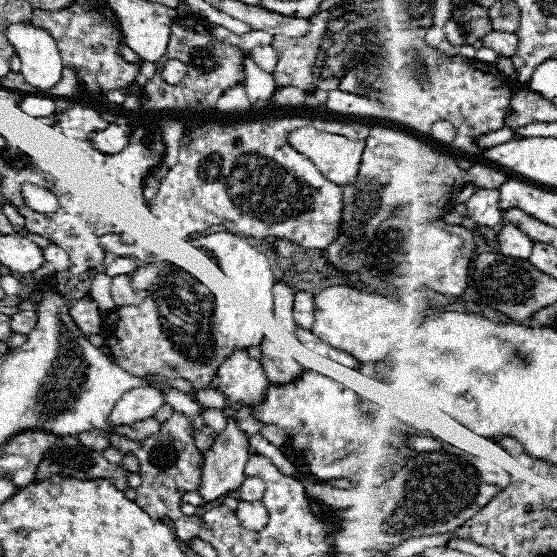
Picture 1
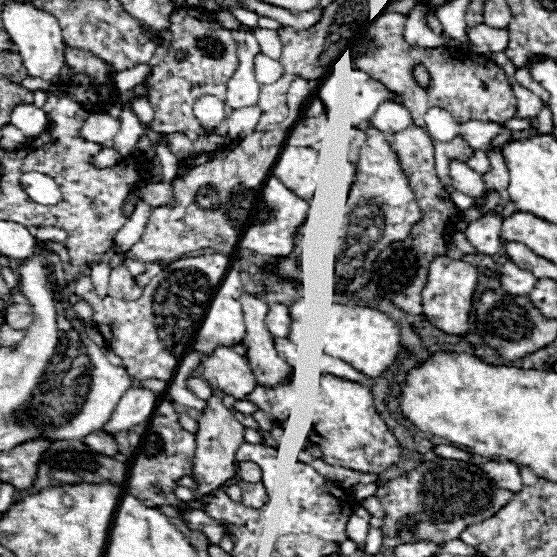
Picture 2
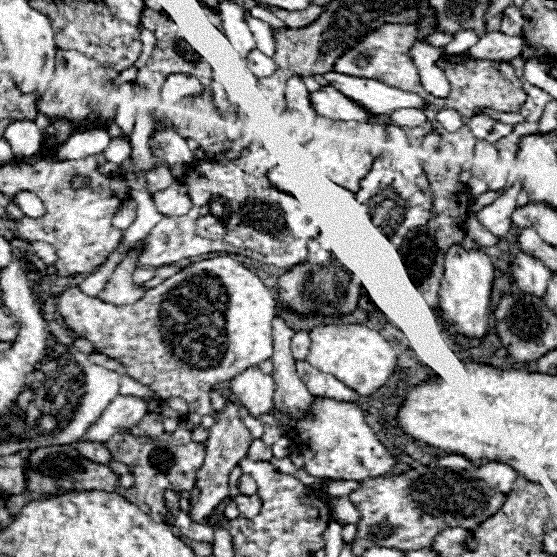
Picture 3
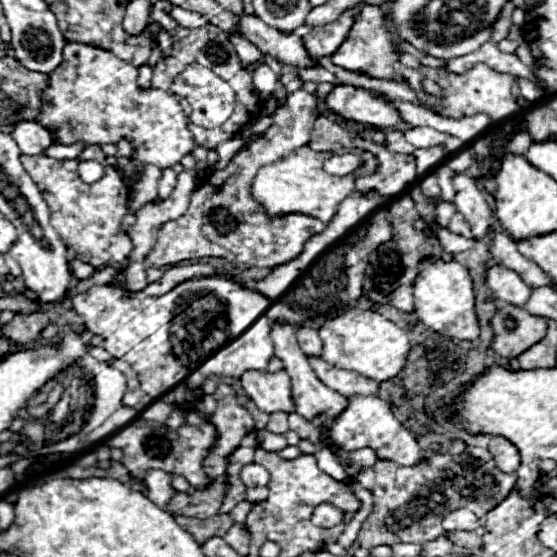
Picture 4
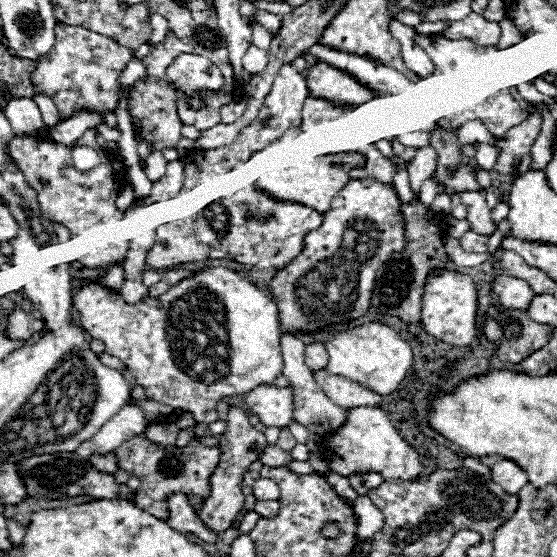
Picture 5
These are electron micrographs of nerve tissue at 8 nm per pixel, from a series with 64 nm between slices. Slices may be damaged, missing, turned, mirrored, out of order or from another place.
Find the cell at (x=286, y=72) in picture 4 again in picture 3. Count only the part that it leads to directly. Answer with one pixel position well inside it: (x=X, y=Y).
(x=301, y=53)

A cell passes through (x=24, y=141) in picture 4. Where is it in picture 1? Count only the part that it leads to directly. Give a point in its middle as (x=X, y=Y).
(x=36, y=104)

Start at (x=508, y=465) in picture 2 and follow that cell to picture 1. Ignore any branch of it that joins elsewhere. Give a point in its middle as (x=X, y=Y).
(x=490, y=471)

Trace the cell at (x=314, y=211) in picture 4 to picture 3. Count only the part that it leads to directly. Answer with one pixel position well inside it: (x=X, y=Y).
(x=345, y=164)

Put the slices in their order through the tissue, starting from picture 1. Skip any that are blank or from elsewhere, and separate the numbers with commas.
1, 2, 3, 5, 4

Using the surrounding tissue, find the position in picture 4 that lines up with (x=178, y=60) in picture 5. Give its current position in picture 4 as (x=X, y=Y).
(x=186, y=75)

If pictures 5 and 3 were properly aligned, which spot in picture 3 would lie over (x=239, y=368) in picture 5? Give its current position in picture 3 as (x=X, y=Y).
(x=235, y=356)

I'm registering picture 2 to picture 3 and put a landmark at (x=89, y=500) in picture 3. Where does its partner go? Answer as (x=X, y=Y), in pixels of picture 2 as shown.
(x=96, y=497)

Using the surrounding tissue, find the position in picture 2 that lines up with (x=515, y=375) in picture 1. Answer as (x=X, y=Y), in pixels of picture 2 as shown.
(x=509, y=411)

